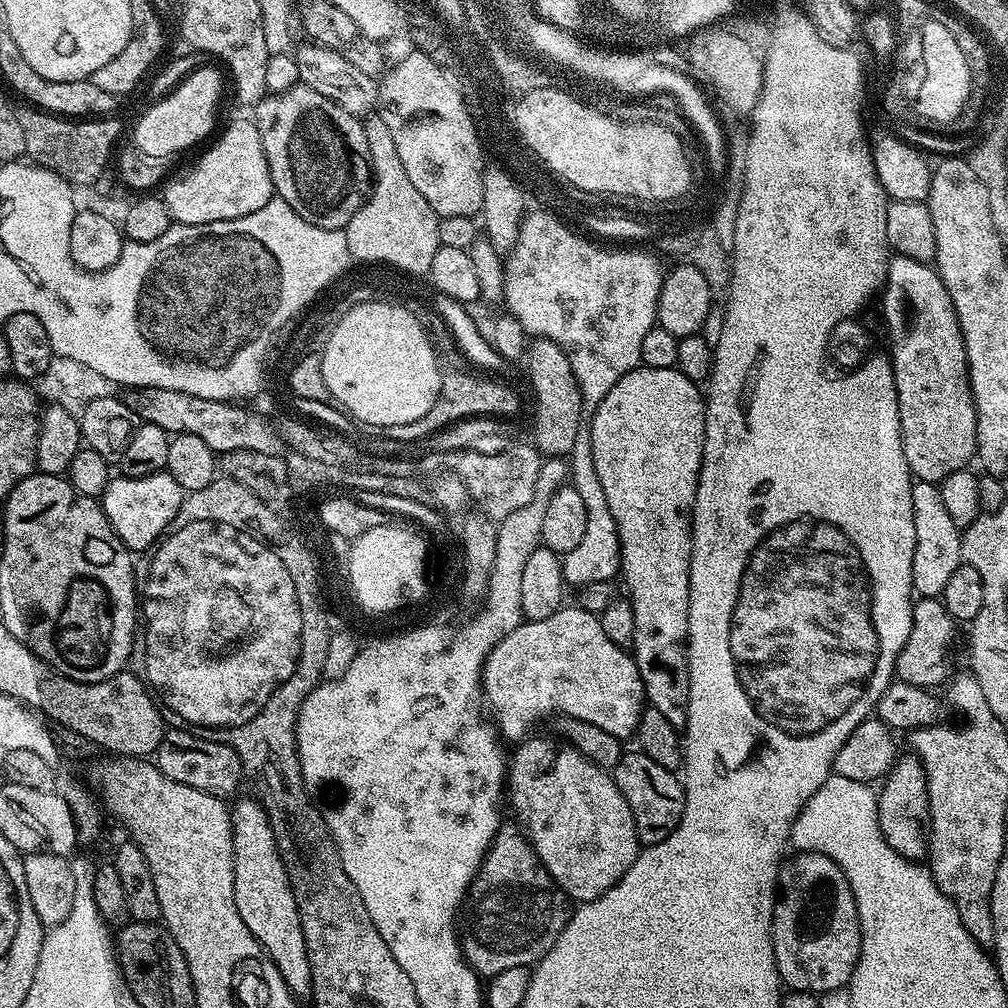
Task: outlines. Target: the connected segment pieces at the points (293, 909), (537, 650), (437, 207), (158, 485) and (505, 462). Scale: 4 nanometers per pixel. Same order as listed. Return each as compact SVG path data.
M256 798L240 800L231 805L232 813L232 849L236 857L234 862L234 902L238 906L238 914L242 914L242 922L254 934L254 938L264 948L268 956L278 966L278 974L286 982L286 986L297 998L308 998L312 994L312 975L310 974L310 958L306 950L306 942L300 925L298 906L295 904L294 890L291 888L288 869L284 857L280 856L275 842L274 830L268 820L267 812Z
M561 606L545 620L525 619L484 660L484 699L505 741L523 741L535 720L556 711L560 716L591 722L606 734L627 738L635 733L646 707L635 659L606 638L597 613L568 607Z
M401 55L401 60L393 68L391 65L379 81L378 115L382 122L386 122L386 130L394 138L398 158L402 158L402 166L410 182L414 182L414 186L422 193L422 198L430 202L436 215L441 218L475 217L483 206L483 176L486 164L477 156L476 140L472 137L472 128L460 102L457 85L452 78L448 78L447 72L448 68L439 59L429 63L422 56Z
M165 470L142 478L123 474L109 479L102 497L102 507L118 538L133 553L151 549L167 533L170 522L178 514L186 491Z
M528 443L515 445L502 453L486 454L480 451L463 451L457 459L455 475L468 488L473 499L478 498L486 510L485 515L493 521L504 520L515 510L531 504L538 474L543 464L539 449Z

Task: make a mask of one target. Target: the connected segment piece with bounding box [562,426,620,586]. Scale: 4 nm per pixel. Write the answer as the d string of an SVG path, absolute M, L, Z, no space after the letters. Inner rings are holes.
M581 426L578 438L574 438L570 453L570 486L578 490L582 503L586 505L586 530L582 534L582 542L578 542L574 550L563 553L564 583L568 586L583 586L611 581L611 576L620 572L620 539L614 514L610 514L610 502L606 502L602 482L598 482L598 470L594 470L592 429L588 426Z

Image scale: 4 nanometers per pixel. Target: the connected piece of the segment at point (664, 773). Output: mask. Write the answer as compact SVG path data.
M639 750L625 751L616 764L614 775L618 790L622 790L622 798L626 798L626 806L630 806L630 814L634 814L634 826L641 845L657 844L670 838L684 809L681 777L673 769L658 766L654 758Z

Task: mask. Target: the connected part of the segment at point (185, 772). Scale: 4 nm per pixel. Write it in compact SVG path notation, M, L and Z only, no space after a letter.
M173 727L165 731L162 742L154 754L154 763L160 773L174 782L182 782L182 786L190 786L194 790L202 790L211 796L228 798L228 795L239 786L244 776L244 768L240 763L240 755L234 751L224 740L211 740L202 738L195 731L185 730L183 727Z

